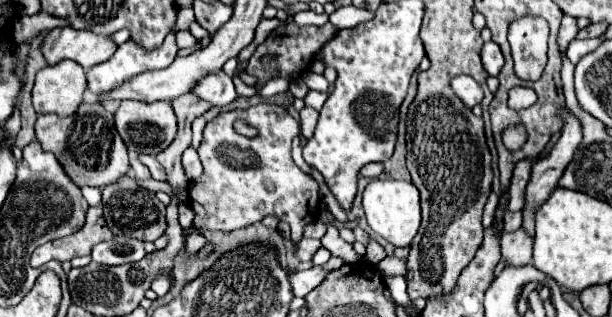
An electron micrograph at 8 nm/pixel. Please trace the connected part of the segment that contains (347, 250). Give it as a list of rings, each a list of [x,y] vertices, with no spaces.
[[[331,224],[327,226],[327,234],[321,238],[321,242],[323,242],[323,248],[327,248],[327,250],[331,252],[331,256],[343,258],[345,264],[349,264],[349,262],[359,262],[359,260],[361,260],[361,256],[353,250],[353,244],[347,244],[347,242],[339,236],[337,228],[331,226]]]

